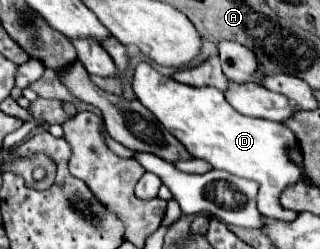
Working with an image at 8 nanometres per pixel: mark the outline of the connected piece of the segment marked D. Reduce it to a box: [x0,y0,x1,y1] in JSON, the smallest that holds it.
[132,61,302,221]

